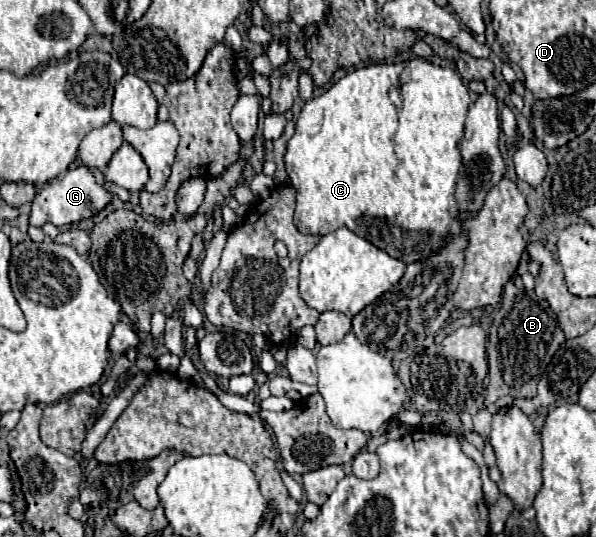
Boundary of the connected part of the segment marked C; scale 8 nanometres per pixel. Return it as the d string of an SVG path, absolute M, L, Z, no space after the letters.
M412 58L412 60L397 63L374 63L372 66L354 70L340 78L328 92L324 92L318 98L312 98L304 104L298 120L296 120L296 132L288 142L286 150L286 172L290 176L292 186L296 188L296 212L294 212L294 224L302 234L312 236L324 236L340 226L350 228L354 234L370 240L374 246L386 250L390 256L404 260L406 264L414 260L428 258L432 252L436 252L444 242L446 234L460 232L460 220L458 220L458 208L454 204L454 186L460 170L460 142L464 136L464 120L470 106L470 94L468 88L462 84L460 76L452 68L434 66L432 62L424 58Z

